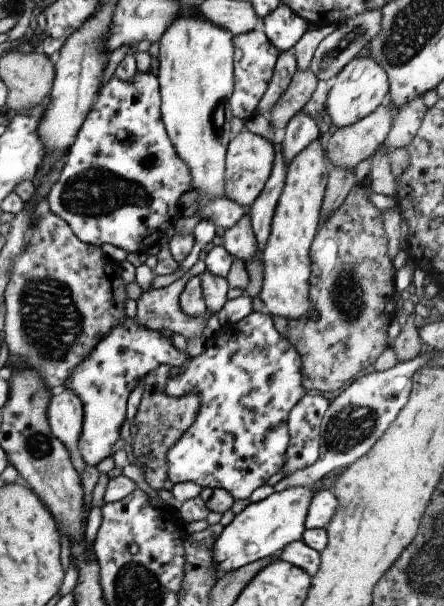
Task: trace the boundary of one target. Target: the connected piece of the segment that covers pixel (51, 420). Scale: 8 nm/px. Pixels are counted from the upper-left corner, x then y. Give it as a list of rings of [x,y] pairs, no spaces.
[[[64,388],[53,392],[46,408],[46,420],[52,436],[62,442],[74,470],[81,475],[85,464],[78,452],[78,438],[82,428],[83,408],[78,396]]]

